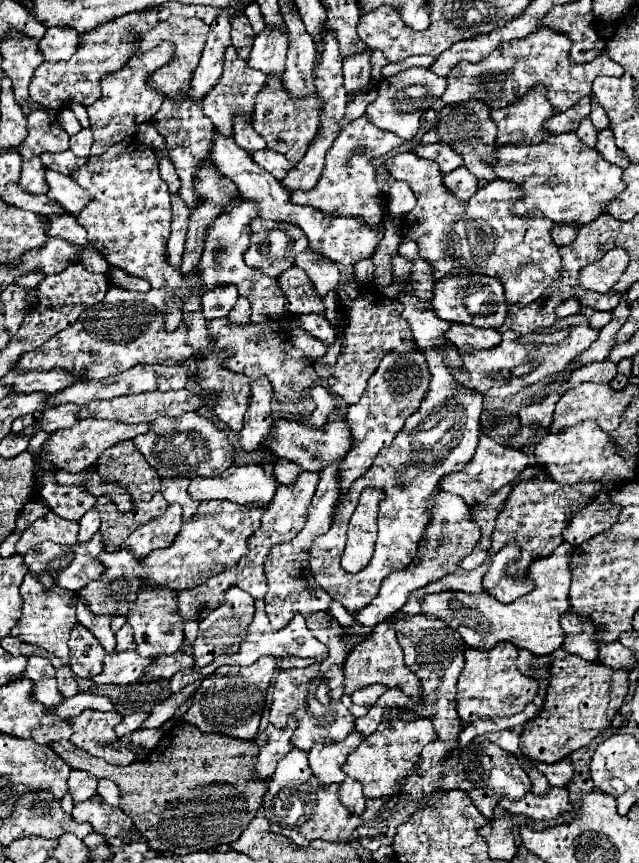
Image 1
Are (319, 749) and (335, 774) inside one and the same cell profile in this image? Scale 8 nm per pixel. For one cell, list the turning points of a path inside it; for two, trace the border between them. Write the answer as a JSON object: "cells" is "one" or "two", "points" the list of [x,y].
{"cells":"one","points":[[316,767]]}

